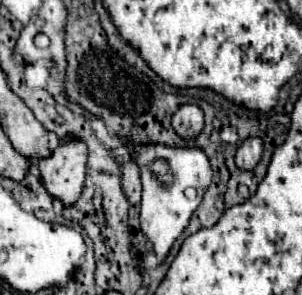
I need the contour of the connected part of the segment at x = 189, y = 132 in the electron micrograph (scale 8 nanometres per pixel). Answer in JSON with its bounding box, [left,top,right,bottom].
[172,105,204,139]

